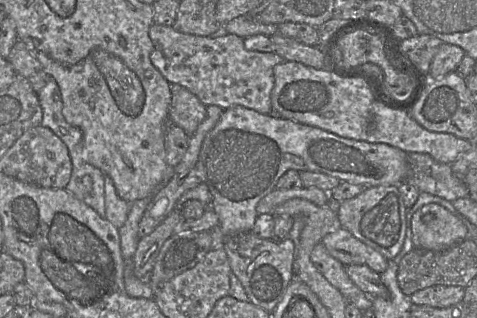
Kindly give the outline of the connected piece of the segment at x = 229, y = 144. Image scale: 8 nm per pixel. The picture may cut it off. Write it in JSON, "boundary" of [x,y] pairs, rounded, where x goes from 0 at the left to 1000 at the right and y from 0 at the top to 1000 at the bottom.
{"boundary":[[[491,333],[472,343],[449,403],[426,440],[409,528],[419,541],[419,575],[430,575],[444,616],[442,657],[459,689],[472,742],[522,730],[541,679],[541,635],[579,594],[585,560],[604,535],[671,541],[715,572],[761,588],[836,585],[853,557],[853,481],[807,450],[774,450],[713,431],[677,406],[633,390],[600,371],[574,371],[535,346]]]}

